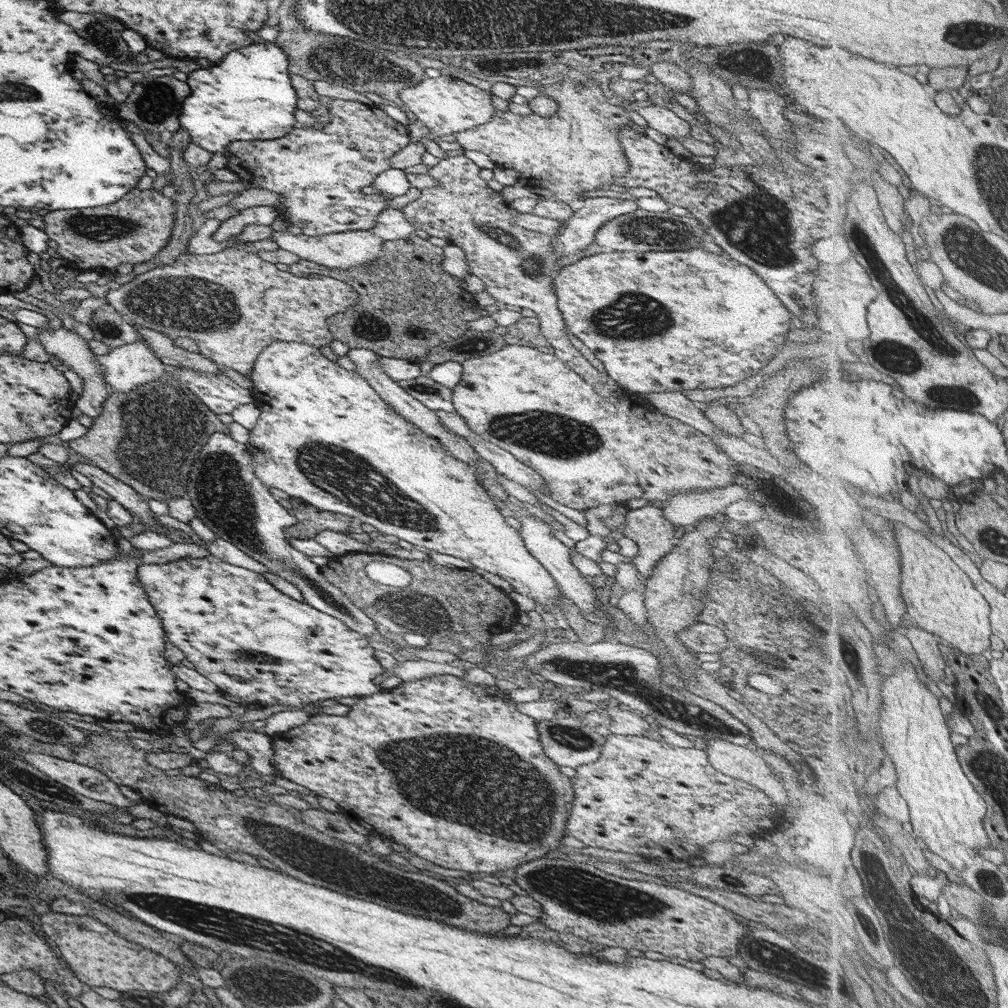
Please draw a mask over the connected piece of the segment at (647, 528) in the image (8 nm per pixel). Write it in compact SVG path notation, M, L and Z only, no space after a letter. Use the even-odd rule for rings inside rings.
M646 505L637 510L625 510L625 521L617 529L620 536L635 543L637 557L632 559L637 572L650 579L653 568L675 544L672 525L663 518L663 511Z

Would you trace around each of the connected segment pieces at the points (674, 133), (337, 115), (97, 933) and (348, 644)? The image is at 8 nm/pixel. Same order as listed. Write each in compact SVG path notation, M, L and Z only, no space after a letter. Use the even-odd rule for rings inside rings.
M653 105L634 109L649 128L664 134L668 139L689 135L689 124L665 107Z
M331 98L328 102L328 112L331 116L330 121L325 123L321 129L311 128L292 128L287 134L281 135L279 138L274 138L267 141L237 141L229 142L224 156L226 158L226 167L238 176L237 182L221 182L215 181L211 184L207 184L207 192L217 196L225 192L241 192L251 188L270 190L271 192L277 193L282 199L274 207L275 210L278 208L282 214L278 213L282 218L288 221L289 225L297 226L300 228L300 232L307 236L319 236L320 234L333 234L335 232L345 232L350 230L370 230L377 220L379 213L386 208L385 201L382 195L366 195L361 193L360 188L363 186L369 186L372 184L373 179L377 178L380 172L390 169L389 158L393 154L397 154L399 150L403 149L404 146L409 143L409 137L407 129L402 124L395 122L392 118L389 118L378 106L369 106L355 101L347 101L341 99Z
M44 909L38 913L41 932L55 942L73 975L87 988L107 986L119 993L127 990L161 993L179 982L177 970L166 958L115 936L103 924L87 916L59 914Z
M207 556L138 565L135 578L161 620L167 643L183 652L184 659L191 662L196 671L208 678L221 693L237 696L253 706L288 706L292 710L303 710L310 716L316 714L315 708L330 703L332 699L369 696L379 689L371 681L382 670L373 658L370 639L349 629L341 620L281 594L257 572ZM241 652L249 652L249 656L251 652L263 654L273 660L249 661Z

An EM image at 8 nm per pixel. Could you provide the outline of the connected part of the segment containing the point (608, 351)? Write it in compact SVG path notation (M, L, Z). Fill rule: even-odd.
M700 247L691 250L667 250L663 252L637 252L628 249L604 250L597 254L581 257L575 263L564 265L552 275L551 287L556 297L557 310L560 310L567 332L573 334L589 352L593 352L591 359L599 361L606 374L626 393L640 394L643 392L643 394L647 394L648 392L695 390L695 388L723 388L733 386L740 380L755 375L776 352L781 350L786 342L785 332L789 330L789 318L791 318L789 311L782 306L771 289L767 288L767 285L751 269L736 260L731 258L725 260L725 258L729 257L725 254L715 255L703 251ZM651 300L657 302L655 306L659 306L659 310L663 308L667 314L651 314Z

